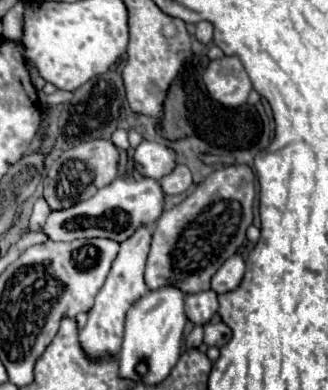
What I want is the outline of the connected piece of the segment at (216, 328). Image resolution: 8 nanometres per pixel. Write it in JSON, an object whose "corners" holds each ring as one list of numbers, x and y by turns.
{"corners":[[207,323,205,325,205,343,207,345,215,345,215,347,223,347,227,341,231,339,231,329,225,323]]}

